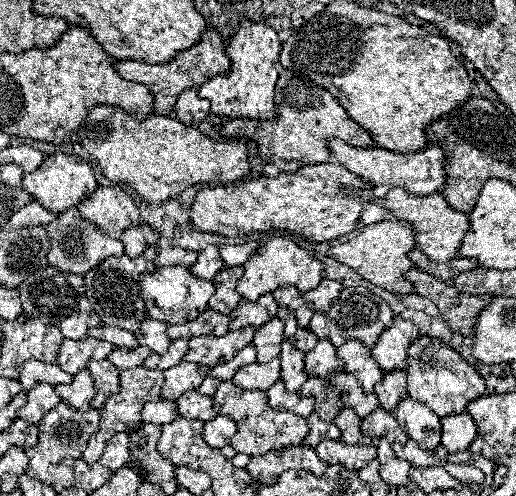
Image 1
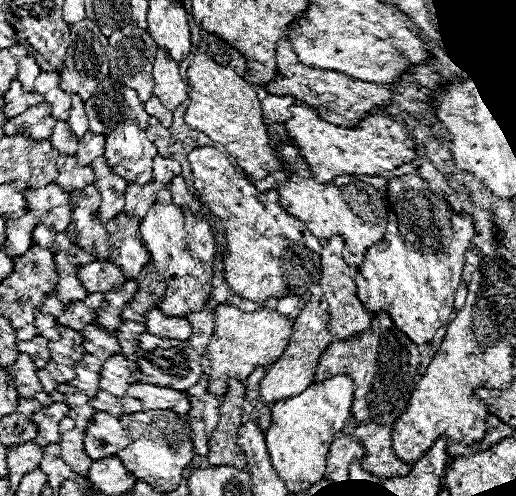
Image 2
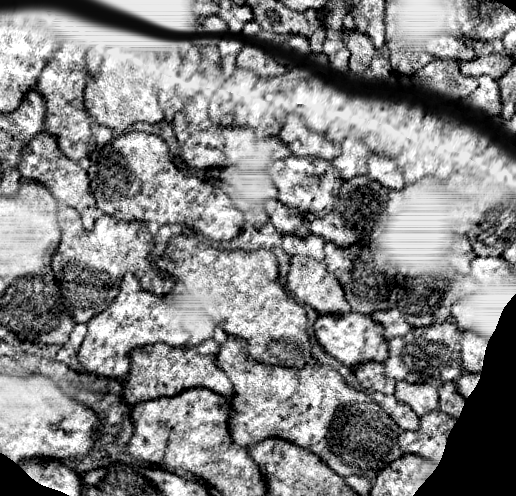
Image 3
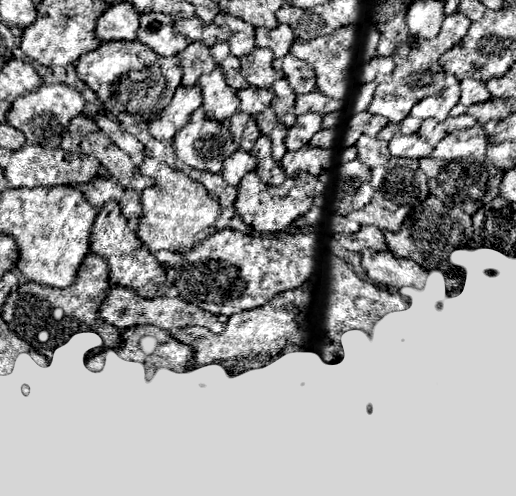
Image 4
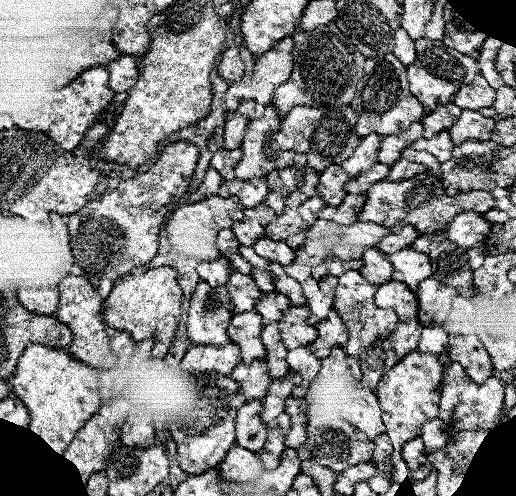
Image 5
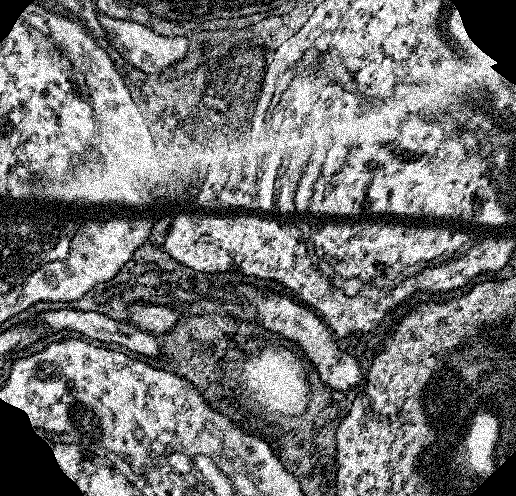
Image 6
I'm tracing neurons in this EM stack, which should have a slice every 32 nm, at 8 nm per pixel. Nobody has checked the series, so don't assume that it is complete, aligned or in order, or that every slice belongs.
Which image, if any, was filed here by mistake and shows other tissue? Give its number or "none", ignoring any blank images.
6

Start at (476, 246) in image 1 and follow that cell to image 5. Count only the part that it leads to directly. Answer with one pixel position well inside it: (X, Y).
(60, 394)

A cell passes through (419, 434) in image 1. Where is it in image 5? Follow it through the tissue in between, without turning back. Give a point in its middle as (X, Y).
(252, 433)

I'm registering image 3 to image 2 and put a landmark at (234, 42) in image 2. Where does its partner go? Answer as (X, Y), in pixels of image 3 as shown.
(278, 371)

